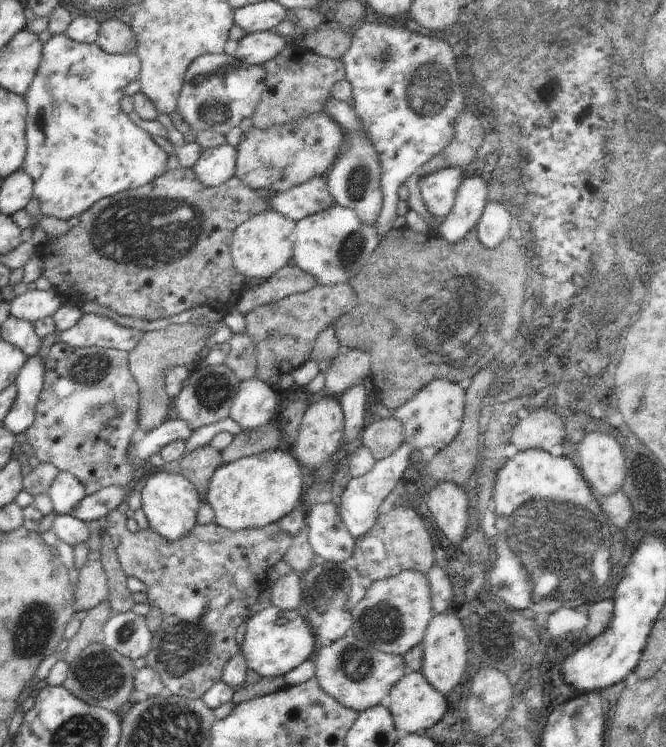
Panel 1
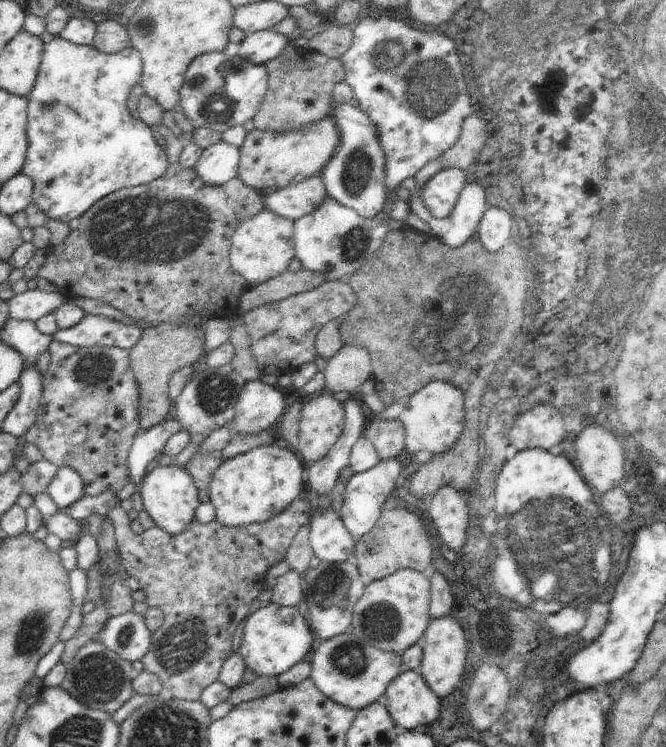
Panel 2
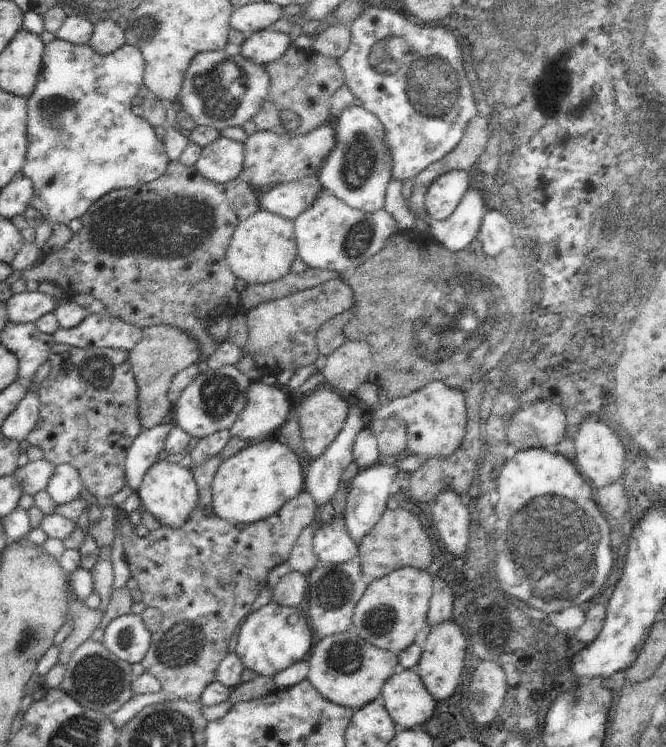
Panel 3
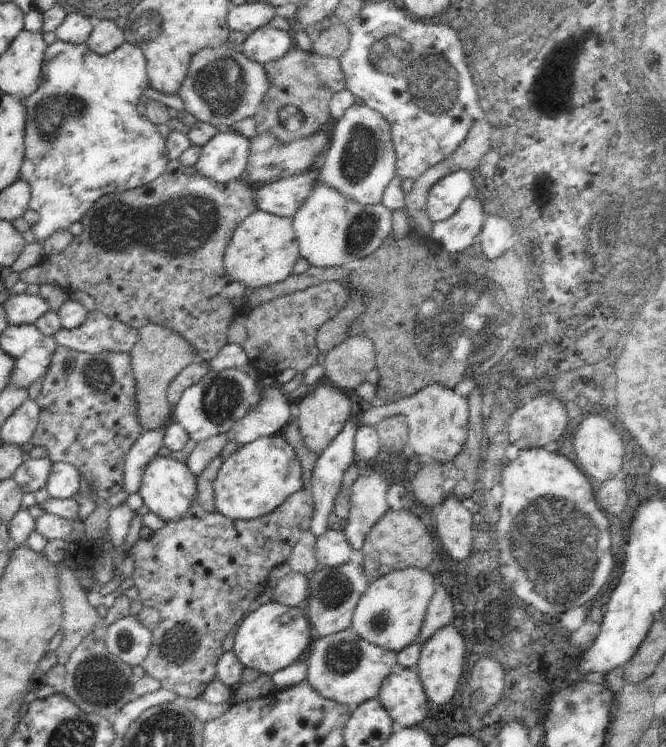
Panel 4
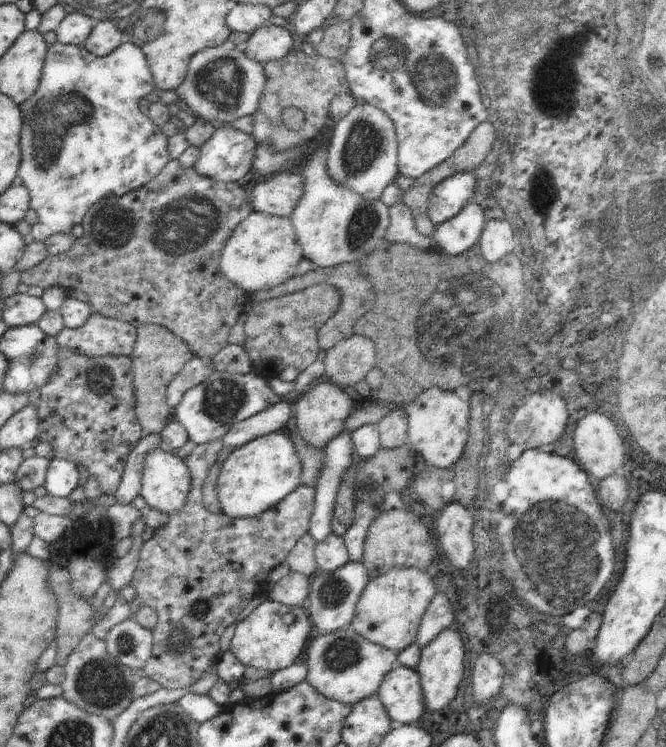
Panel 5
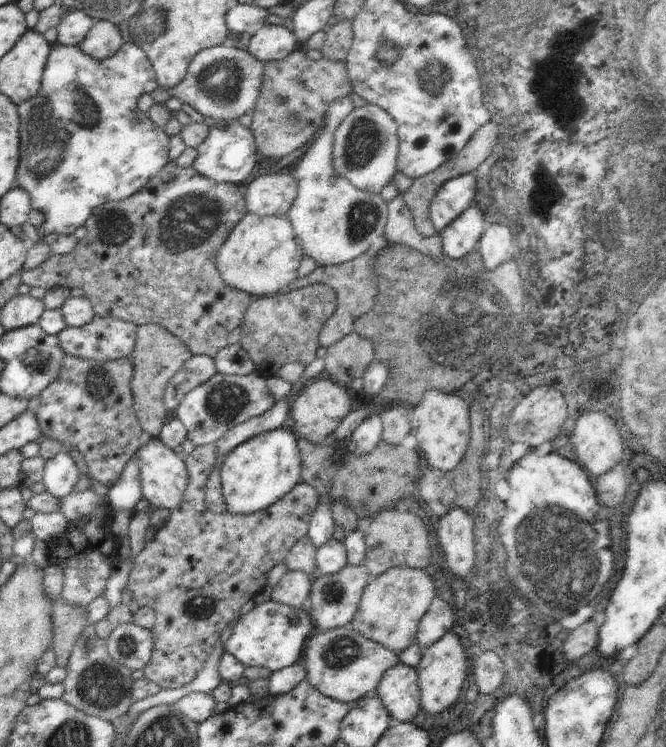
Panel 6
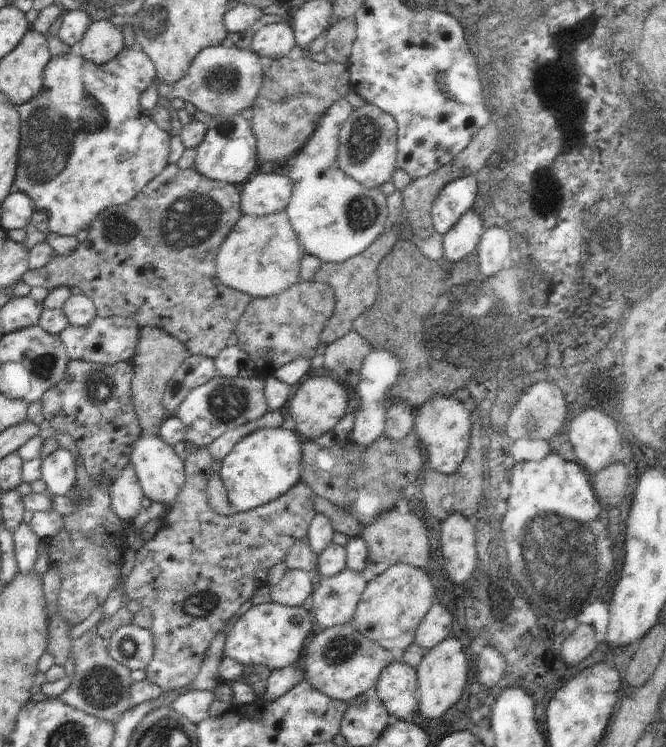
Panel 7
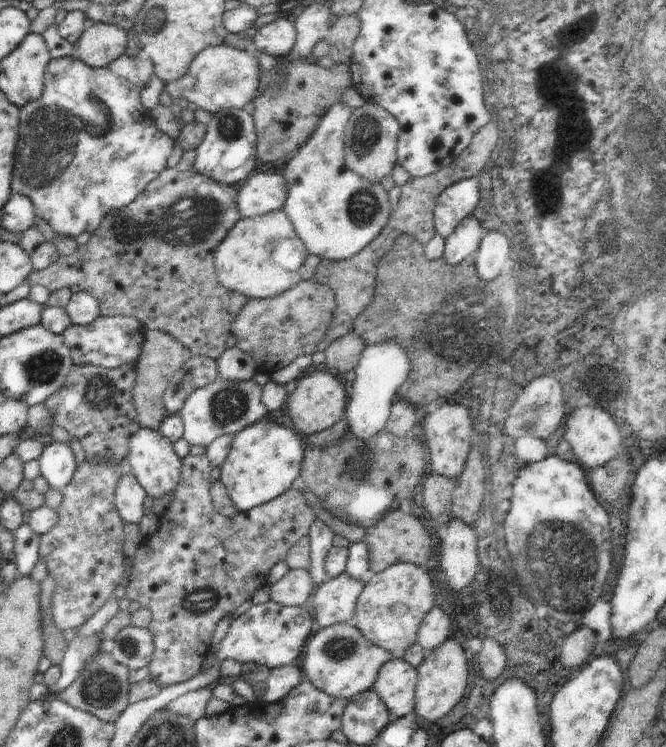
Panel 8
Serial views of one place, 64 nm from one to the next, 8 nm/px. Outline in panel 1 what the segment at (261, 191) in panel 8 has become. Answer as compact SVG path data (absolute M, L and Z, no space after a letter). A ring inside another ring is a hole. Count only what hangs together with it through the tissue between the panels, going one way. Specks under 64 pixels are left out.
M326 174L306 181L290 190L278 193L270 201L270 208L296 223L336 204L330 192Z

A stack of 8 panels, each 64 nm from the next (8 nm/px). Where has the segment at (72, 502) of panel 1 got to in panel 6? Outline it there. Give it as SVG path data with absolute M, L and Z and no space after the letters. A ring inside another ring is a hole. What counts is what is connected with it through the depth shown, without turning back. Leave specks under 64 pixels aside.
M63 449L54 458L47 460L42 481L46 491L63 499L74 491L80 475L76 463Z

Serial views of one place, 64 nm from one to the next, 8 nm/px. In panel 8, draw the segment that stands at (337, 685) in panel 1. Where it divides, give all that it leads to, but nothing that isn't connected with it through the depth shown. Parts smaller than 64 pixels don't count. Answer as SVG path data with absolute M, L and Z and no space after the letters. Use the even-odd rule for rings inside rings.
M349 622L334 623L316 634L308 643L306 656L302 660L303 678L310 681L314 688L339 699L354 698L361 692L373 688L380 668L397 655L371 643Z

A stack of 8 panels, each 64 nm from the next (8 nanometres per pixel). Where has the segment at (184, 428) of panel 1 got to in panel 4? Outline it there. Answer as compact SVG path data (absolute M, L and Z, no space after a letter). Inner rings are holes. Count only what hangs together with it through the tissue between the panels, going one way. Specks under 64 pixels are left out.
M161 424L157 429L142 432L128 451L123 468L123 490L128 495L139 492L146 467L154 457L162 453L166 429L166 426Z

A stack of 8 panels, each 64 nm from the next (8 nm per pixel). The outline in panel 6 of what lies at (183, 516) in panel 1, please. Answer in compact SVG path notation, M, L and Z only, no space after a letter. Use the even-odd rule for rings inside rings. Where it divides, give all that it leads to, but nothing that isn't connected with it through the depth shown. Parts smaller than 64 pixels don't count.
M146 437L137 450L141 474L142 496L156 509L174 510L180 506L188 486L189 476L185 462L158 438Z

